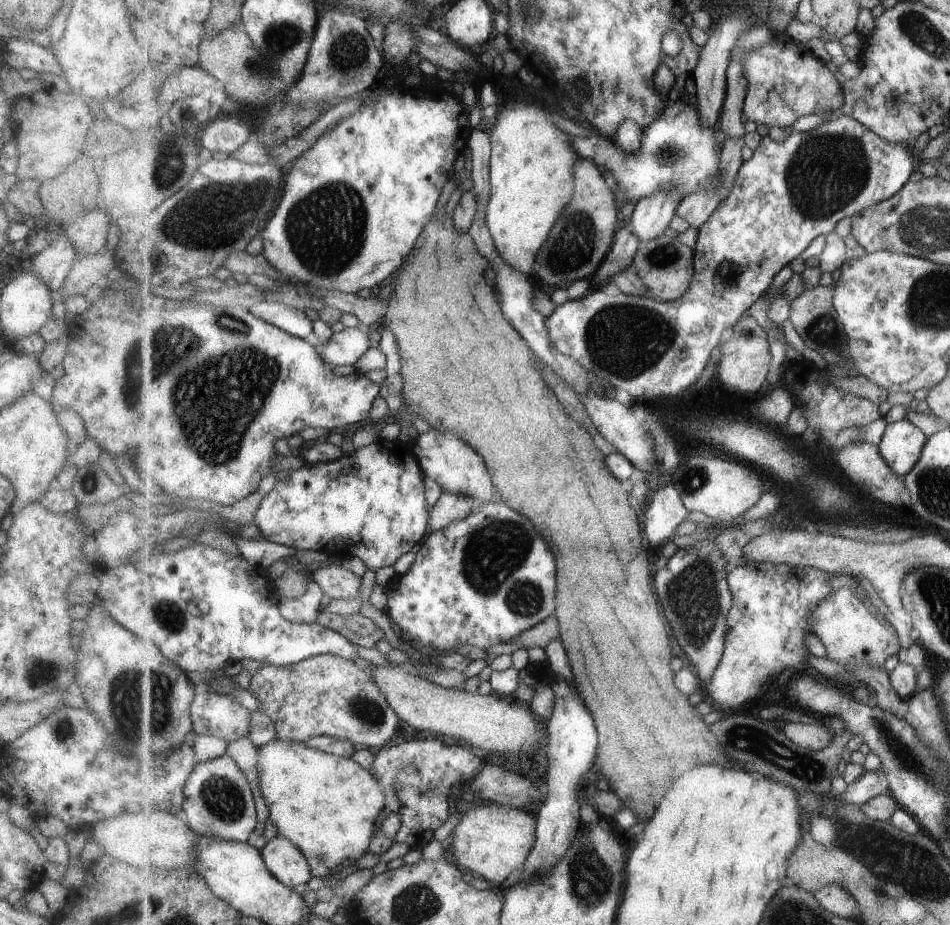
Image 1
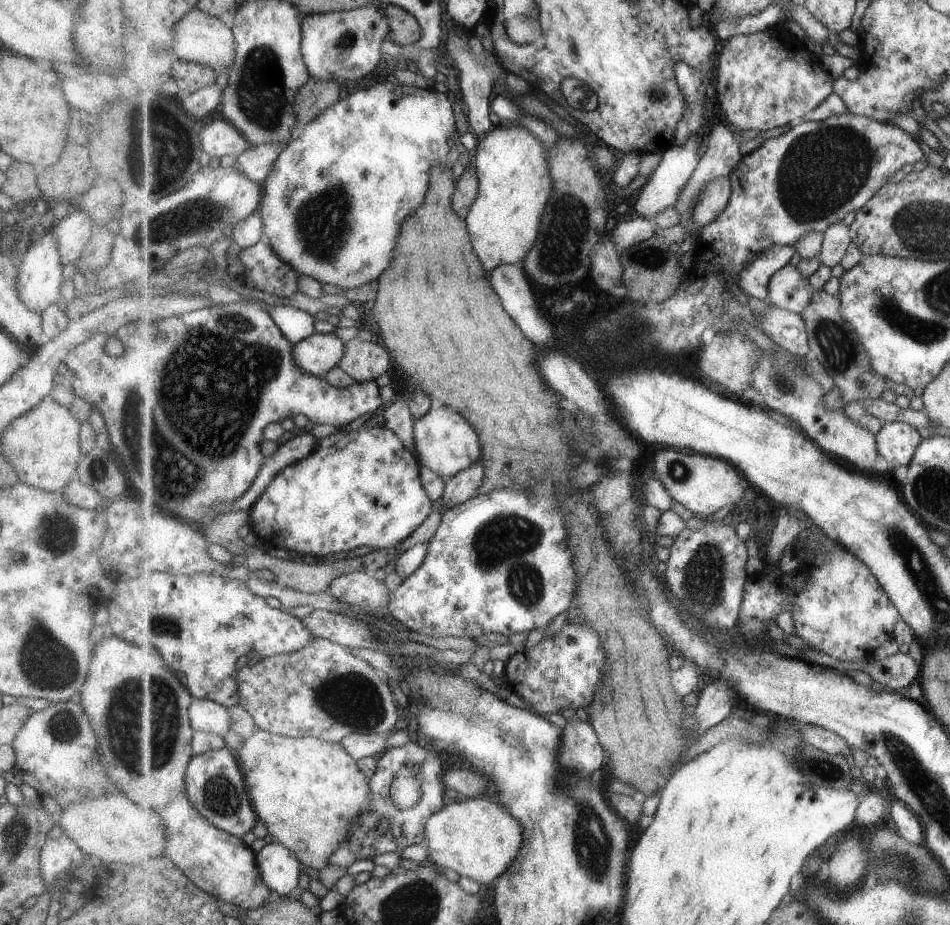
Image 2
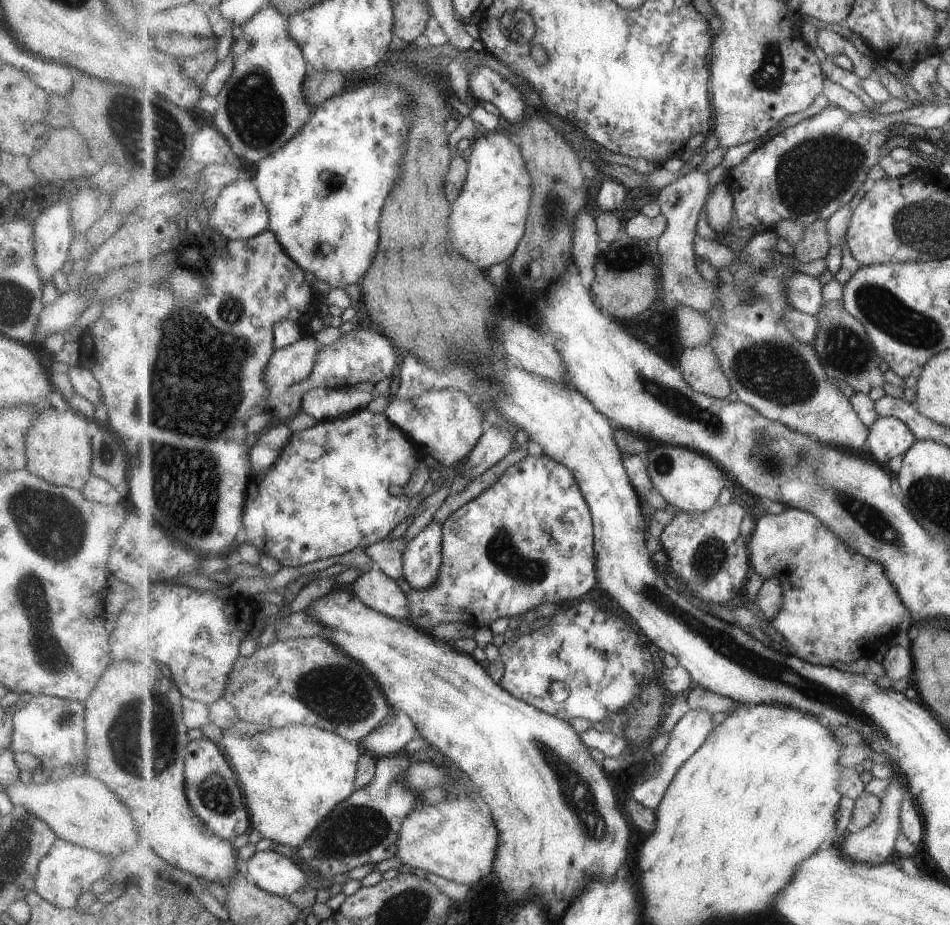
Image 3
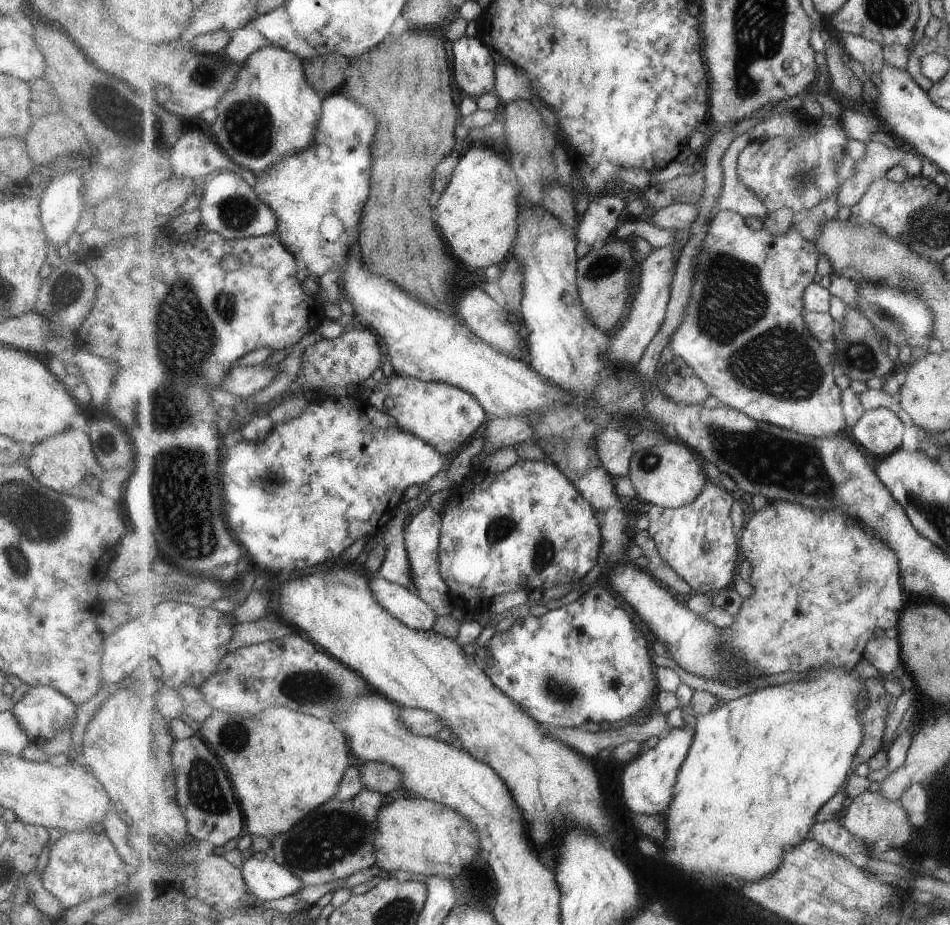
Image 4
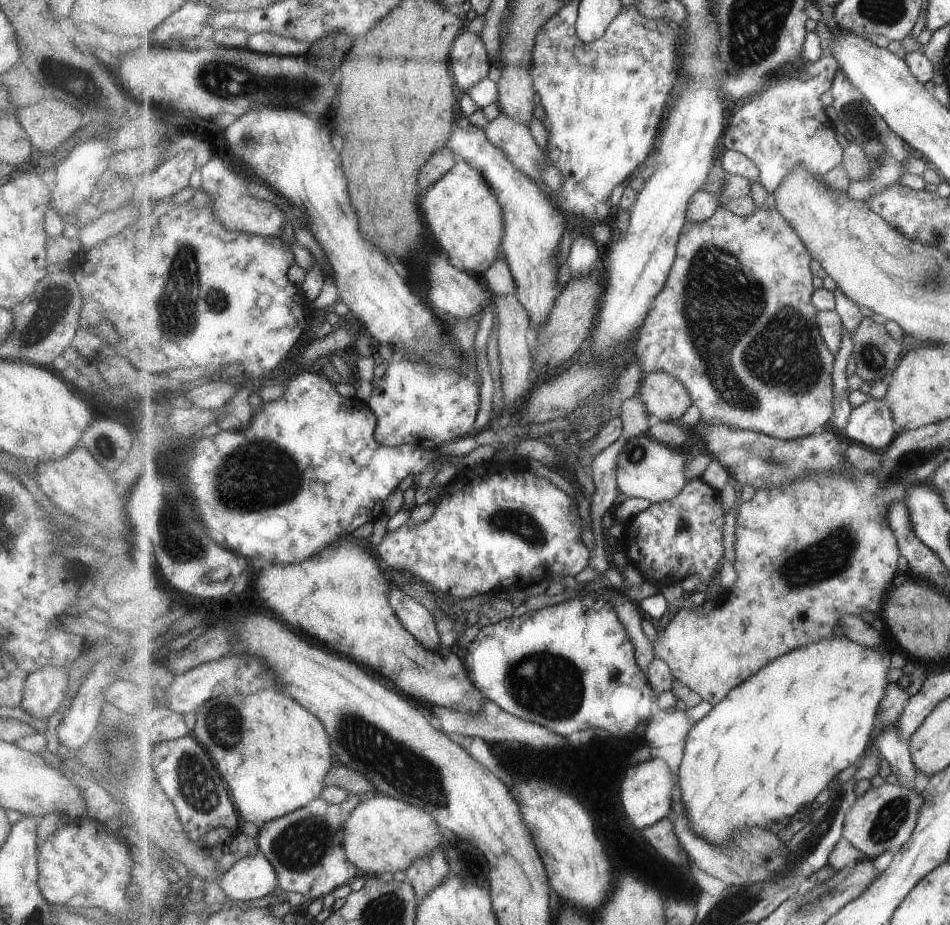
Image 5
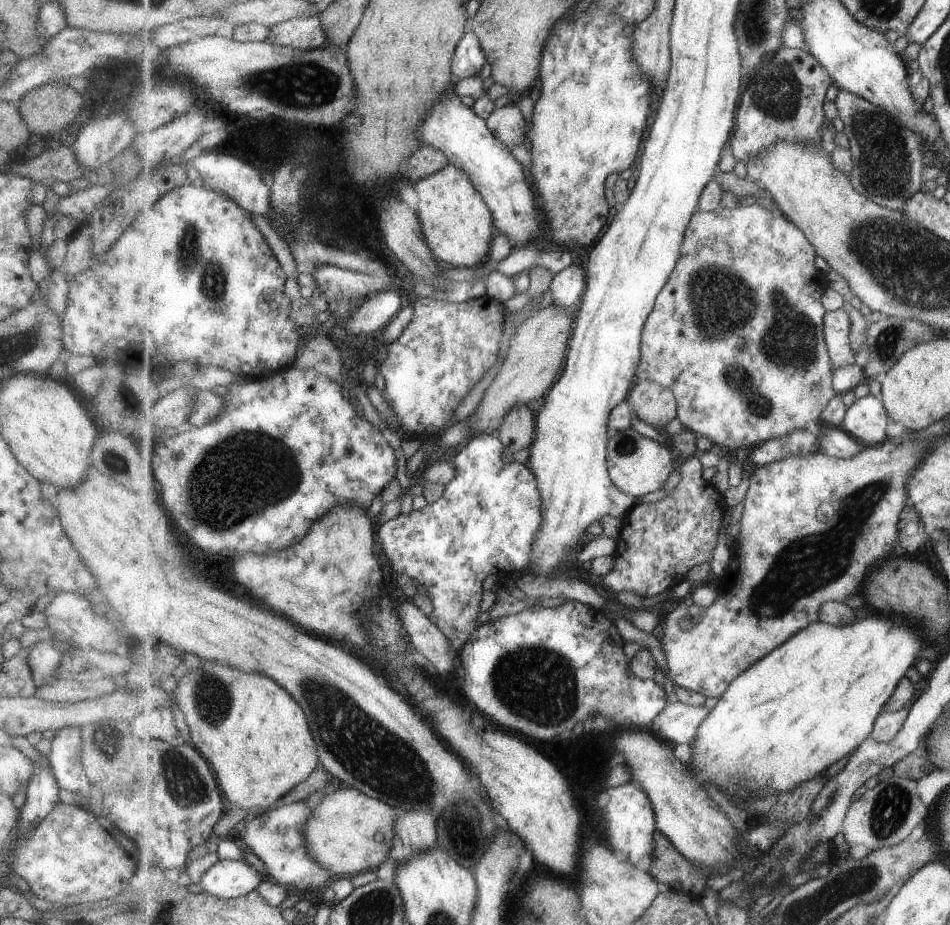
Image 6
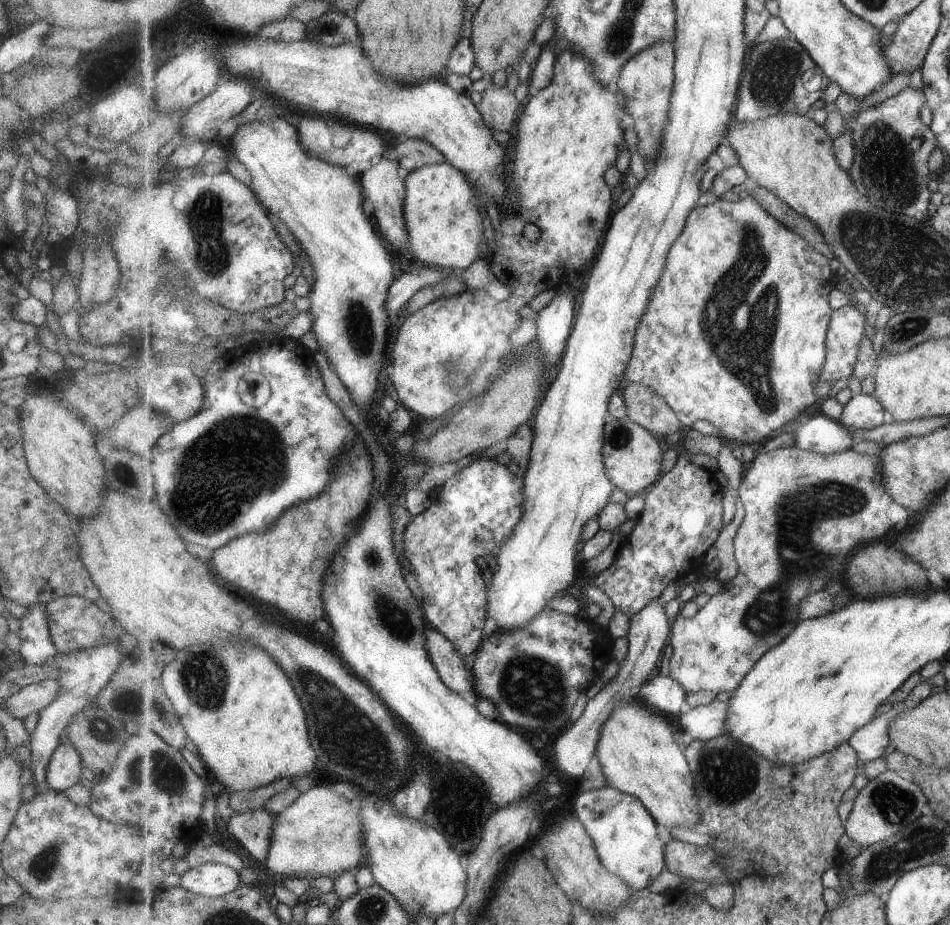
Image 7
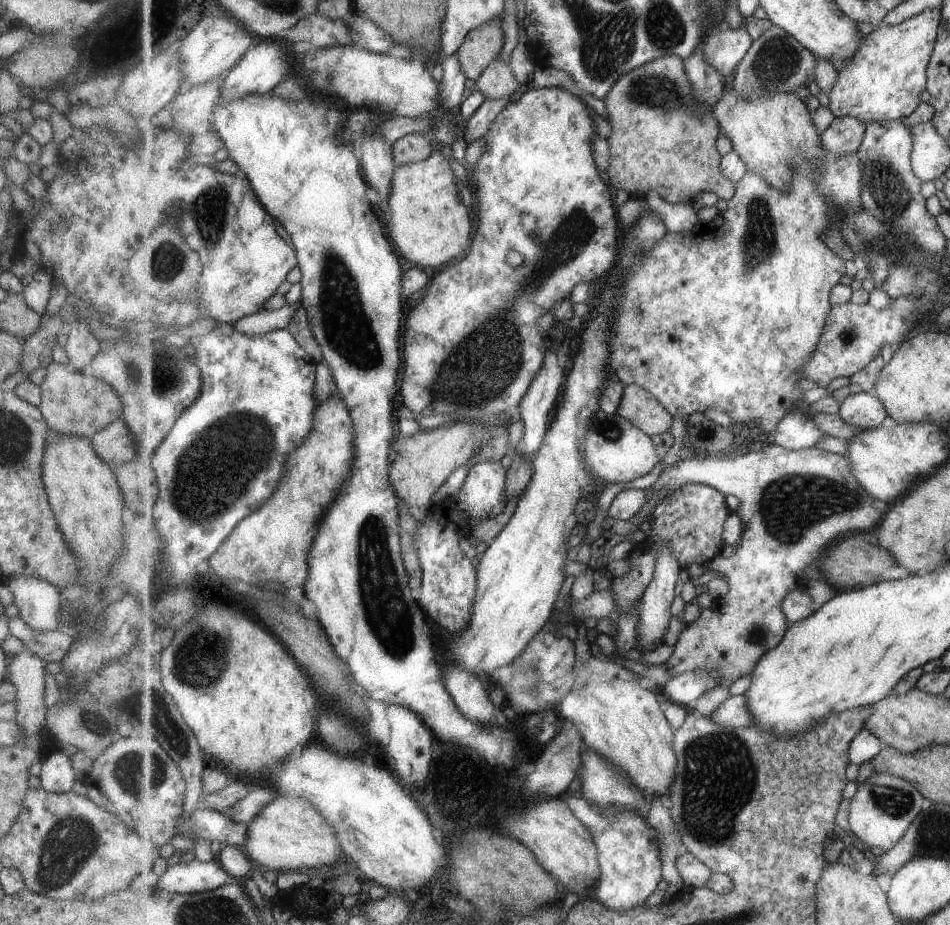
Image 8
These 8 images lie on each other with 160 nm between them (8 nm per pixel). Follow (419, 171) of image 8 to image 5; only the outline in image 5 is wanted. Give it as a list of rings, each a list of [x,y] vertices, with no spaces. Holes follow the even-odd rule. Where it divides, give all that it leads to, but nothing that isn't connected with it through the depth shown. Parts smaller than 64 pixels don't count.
[[[459,158],[457,164],[439,182],[436,182],[427,194],[423,194],[420,204],[433,244],[437,244],[449,256],[449,262],[459,270],[482,277],[503,255],[502,240],[506,229],[503,205],[483,173],[470,162]]]

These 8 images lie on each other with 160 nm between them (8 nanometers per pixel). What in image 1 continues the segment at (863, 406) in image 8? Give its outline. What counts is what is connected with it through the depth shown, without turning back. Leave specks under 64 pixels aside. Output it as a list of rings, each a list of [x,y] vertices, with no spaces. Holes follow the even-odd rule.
[[[906,418],[888,424],[878,446],[883,458],[899,475],[905,476],[918,464],[927,436]]]

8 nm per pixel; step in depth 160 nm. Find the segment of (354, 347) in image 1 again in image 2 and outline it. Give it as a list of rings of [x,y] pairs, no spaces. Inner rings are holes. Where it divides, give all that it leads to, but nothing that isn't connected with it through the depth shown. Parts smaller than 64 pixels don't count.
[[[313,333],[295,345],[297,364],[309,374],[323,377],[331,368],[340,366],[345,356],[347,341],[337,333]]]

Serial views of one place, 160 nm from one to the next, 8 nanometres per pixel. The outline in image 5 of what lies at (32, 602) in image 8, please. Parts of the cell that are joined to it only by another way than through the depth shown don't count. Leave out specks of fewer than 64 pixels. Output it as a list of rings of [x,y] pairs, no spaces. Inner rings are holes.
[[[45,665],[29,673],[23,681],[19,708],[43,721],[47,720],[66,696],[69,665]]]

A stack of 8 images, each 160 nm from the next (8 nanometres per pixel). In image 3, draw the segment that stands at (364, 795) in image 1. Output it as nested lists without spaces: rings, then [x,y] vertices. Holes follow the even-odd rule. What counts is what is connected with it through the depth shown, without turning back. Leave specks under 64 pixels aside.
[[[240,720],[224,730],[218,743],[227,754],[251,814],[252,828],[257,829],[264,838],[287,844],[299,851],[323,824],[323,821],[358,789],[358,762],[362,748],[360,742],[353,742],[340,734],[318,726],[289,723],[285,728],[271,728]]]

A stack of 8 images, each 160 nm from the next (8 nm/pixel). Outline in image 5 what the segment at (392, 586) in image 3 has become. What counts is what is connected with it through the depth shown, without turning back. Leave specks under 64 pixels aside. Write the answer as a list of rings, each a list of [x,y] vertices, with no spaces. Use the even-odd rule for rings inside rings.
[[[397,586],[390,588],[389,596],[391,606],[406,629],[411,631],[423,646],[439,652],[443,646],[442,636],[435,626],[433,614]]]

